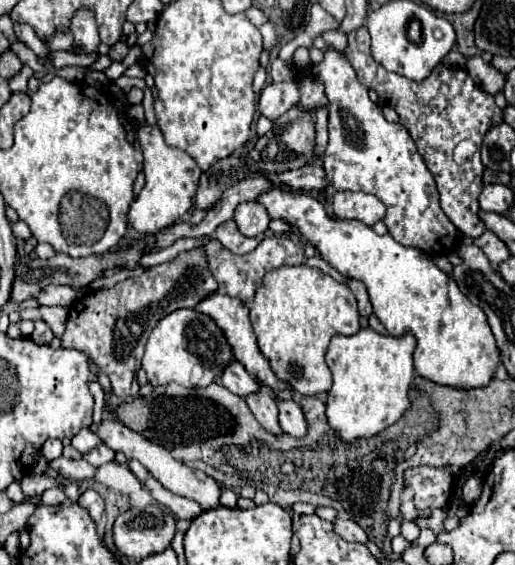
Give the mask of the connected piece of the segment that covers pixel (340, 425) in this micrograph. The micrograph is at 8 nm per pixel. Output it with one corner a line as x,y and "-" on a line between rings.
370,327
356,335
336,335
326,351
326,365
332,371
332,389
328,391
326,417
332,431
344,443
368,439
394,425
410,409
410,385
414,379
412,351
416,339
412,335
392,337
376,335

